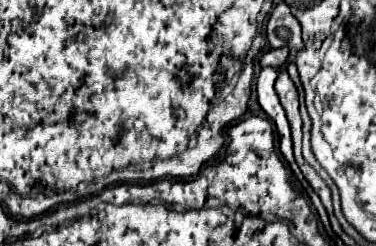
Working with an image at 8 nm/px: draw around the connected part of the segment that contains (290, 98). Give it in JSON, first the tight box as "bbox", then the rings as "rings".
{"bbox":[276,69,302,153],"rings":[[[282,69],[276,79],[276,93],[282,101],[282,107],[288,115],[290,127],[292,127],[294,153],[302,153],[302,119],[300,119],[300,111],[298,111],[298,91],[286,69]]]}

